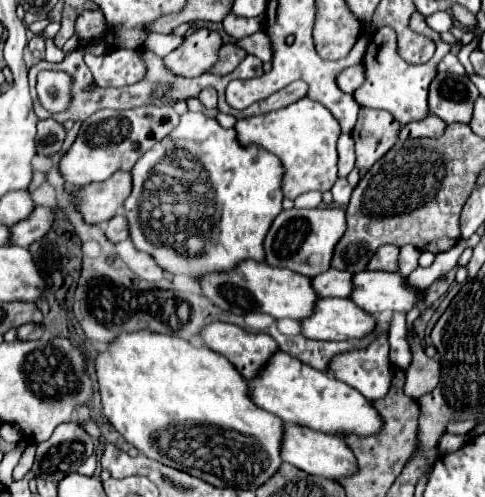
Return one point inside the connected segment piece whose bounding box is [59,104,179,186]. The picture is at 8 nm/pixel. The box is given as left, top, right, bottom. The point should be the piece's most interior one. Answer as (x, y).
(109, 140)

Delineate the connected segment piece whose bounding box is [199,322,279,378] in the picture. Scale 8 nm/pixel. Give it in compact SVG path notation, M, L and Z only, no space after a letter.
M211 322L201 328L199 336L207 348L225 356L243 378L259 374L263 364L279 350L269 334L247 332L227 322Z

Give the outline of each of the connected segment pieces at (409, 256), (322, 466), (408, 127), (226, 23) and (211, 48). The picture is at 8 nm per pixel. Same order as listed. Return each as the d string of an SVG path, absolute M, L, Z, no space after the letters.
M401 246L399 252L399 274L401 276L409 276L415 268L417 268L417 260L419 260L419 250L411 248L411 246Z
M283 424L283 440L281 440L281 460L293 464L295 468L323 478L339 480L343 476L351 476L357 472L357 460L353 452L349 452L345 440L337 434L325 434L319 430L311 430L299 424Z
M429 114L423 120L415 120L415 122L405 124L399 130L399 138L401 140L407 140L407 138L435 138L435 136L443 134L443 128L445 128L443 120Z
M230 12L227 18L223 18L223 30L229 36L237 38L237 40L241 40L245 36L251 36L251 34L255 34L259 30L263 30L264 25L264 15L259 16L259 18L239 18L239 16L235 16L233 12Z
M197 28L183 40L183 44L177 50L173 50L163 58L163 64L175 76L185 76L185 78L201 76L215 64L221 44L223 42L217 32L211 32L207 28Z

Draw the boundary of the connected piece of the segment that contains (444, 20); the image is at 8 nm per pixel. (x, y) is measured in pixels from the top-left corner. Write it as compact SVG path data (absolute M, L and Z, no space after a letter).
M438 11L425 18L427 24L438 33L447 32L451 29L454 22L446 11Z

